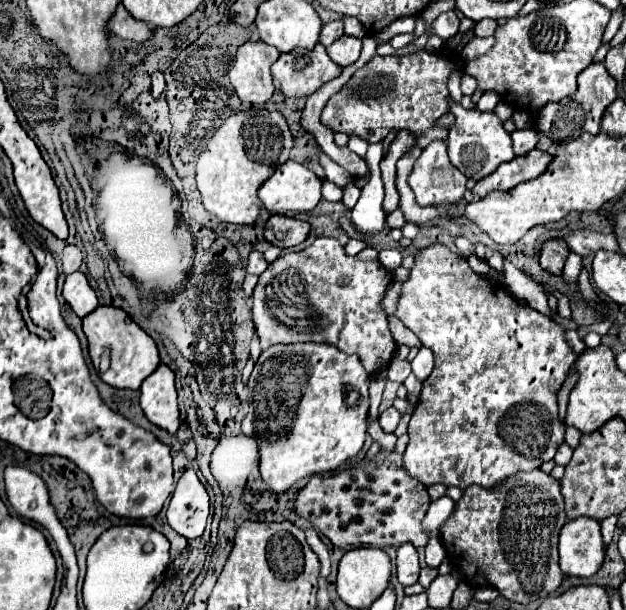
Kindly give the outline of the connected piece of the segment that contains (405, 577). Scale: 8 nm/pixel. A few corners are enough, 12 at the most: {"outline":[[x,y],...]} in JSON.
{"outline":[[414,544],[396,548],[396,570],[402,586],[418,582],[420,564]]}

